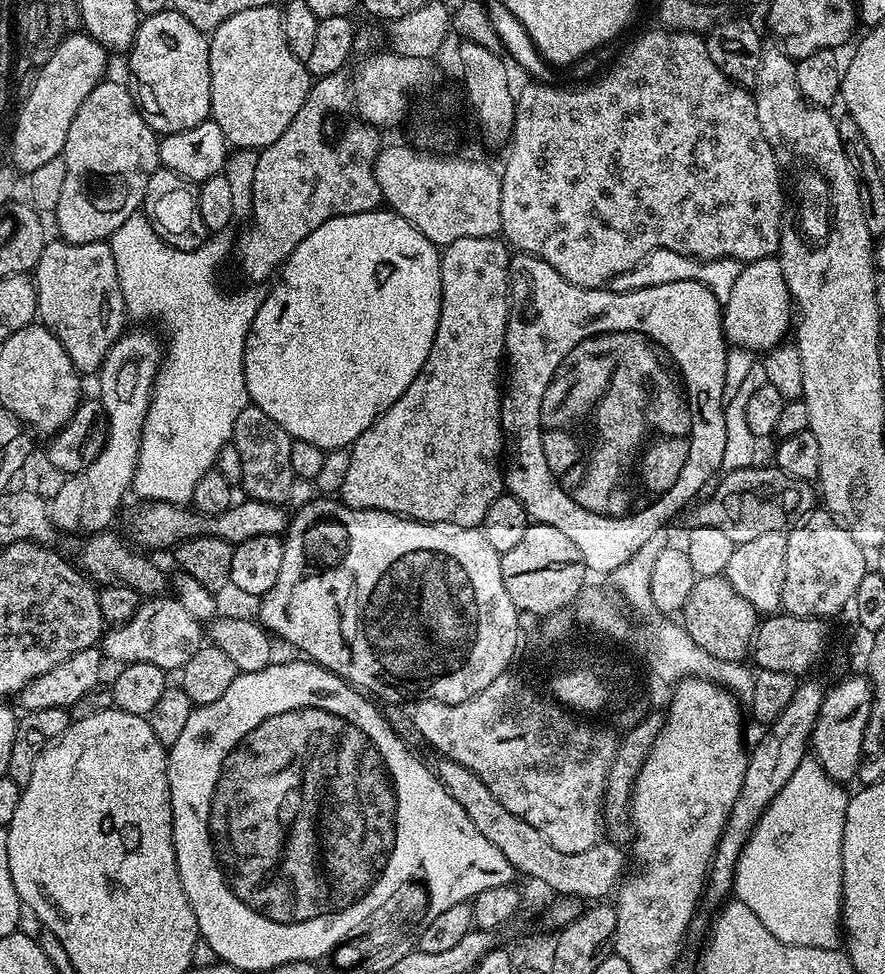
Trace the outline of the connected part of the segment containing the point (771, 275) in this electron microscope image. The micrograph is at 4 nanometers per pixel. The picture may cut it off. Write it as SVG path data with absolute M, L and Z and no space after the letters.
M779 259L754 260L745 263L738 274L738 282L734 282L734 290L730 290L730 298L723 301L722 315L724 317L724 338L729 345L747 348L753 354L763 354L769 348L775 348L777 344L789 335L794 324L794 305L792 295L782 274L782 266Z

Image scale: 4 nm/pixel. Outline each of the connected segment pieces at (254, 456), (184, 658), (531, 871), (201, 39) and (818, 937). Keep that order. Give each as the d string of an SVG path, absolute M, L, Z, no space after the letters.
M249 406L238 414L238 422L234 422L231 443L238 450L238 458L242 458L242 478L239 487L244 488L243 495L250 500L270 502L281 506L287 505L288 495L292 492L294 477L290 466L290 446L293 439L288 435L270 414L261 408Z
M156 594L151 598L145 599L138 606L138 610L126 623L109 627L102 636L103 655L110 661L117 660L117 665L137 664L138 662L150 662L154 666L165 670L179 670L184 667L194 654L205 643L206 632L201 622L196 620L193 614L182 606L182 603L176 600L172 594Z
M447 758L437 761L434 771L440 779L440 785L447 790L450 798L454 798L454 802L458 802L458 806L462 806L462 810L466 810L466 818L474 822L476 829L486 837L486 842L495 846L521 877L529 876L530 879L545 884L550 891L556 892L552 894L557 897L570 896L581 902L603 901L607 897L604 895L608 891L609 895L623 881L626 875L626 852L621 845L615 842L598 842L590 846L590 850L582 850L578 854L554 850L554 846L550 846L550 842L546 842L544 835L534 830L530 822L518 818L518 814L510 814L510 810L506 810L506 806L502 806L502 802L498 802L494 794L490 794L486 782L482 782L482 778L474 774L474 770Z
M165 10L153 16L143 17L136 31L136 37L127 53L128 68L136 79L134 95L139 103L144 121L157 134L169 136L182 130L190 130L190 126L198 126L212 115L210 102L210 50L209 37L194 26L181 12Z
M805 758L802 766L798 766L798 770L794 770L794 774L790 777L790 782L786 782L786 786L782 786L782 794L778 794L778 798L774 798L774 802L770 802L770 806L762 814L762 818L756 827L752 829L752 835L748 841L744 843L744 849L740 851L738 858L738 866L736 867L736 886L735 895L743 904L750 906L750 910L754 910L754 914L758 918L758 922L762 922L762 926L766 926L766 930L770 930L770 934L774 934L774 938L778 938L787 944L794 946L810 946L818 950L834 950L840 948L842 944L842 913L844 911L844 887L842 886L842 834L844 833L844 819L846 818L846 810L848 809L849 793L844 793L845 785L839 780L835 780L826 769L820 765L819 760L815 758Z

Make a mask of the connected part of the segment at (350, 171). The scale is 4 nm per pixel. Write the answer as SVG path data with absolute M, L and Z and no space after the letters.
M347 71L335 72L329 76L321 76L308 89L308 97L306 102L302 102L302 110L298 110L298 114L294 114L294 122L290 122L290 126L286 126L286 130L282 130L282 138L278 138L278 142L274 142L270 146L259 149L256 165L254 166L254 182L252 183L252 211L248 225L244 228L244 233L237 240L234 240L234 260L240 263L240 272L245 276L248 282L264 282L268 275L275 273L277 269L283 265L288 256L298 246L298 242L302 242L302 238L306 238L310 234L314 234L314 230L318 230L318 226L322 226L322 222L326 222L330 218L338 218L346 214L362 214L363 212L374 212L381 207L382 195L378 186L378 178L376 177L376 156L381 152L382 139L380 140L381 129L374 124L366 124L359 118L354 116L354 101L350 95L350 76Z

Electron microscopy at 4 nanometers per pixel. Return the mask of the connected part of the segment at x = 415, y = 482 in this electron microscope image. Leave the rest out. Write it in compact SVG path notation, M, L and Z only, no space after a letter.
M496 236L482 238L458 238L458 242L443 245L440 254L440 281L442 282L442 298L440 299L440 317L438 330L434 338L434 346L430 346L430 354L422 366L422 370L406 386L404 393L395 400L380 417L350 445L350 467L346 469L346 482L342 482L338 493L339 499L351 508L369 508L407 516L425 522L458 522L464 528L483 525L486 510L490 510L499 496L505 491L506 481L502 471L502 457L506 452L504 427L500 421L500 401L502 399L502 361L505 359L504 339L508 325L508 261L510 248L503 239Z

